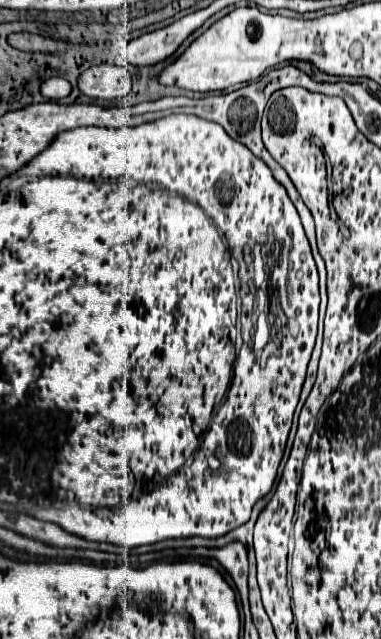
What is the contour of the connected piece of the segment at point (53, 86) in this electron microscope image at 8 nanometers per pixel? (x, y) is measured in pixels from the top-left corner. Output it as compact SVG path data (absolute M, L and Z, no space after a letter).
M56 76L43 82L40 92L47 100L58 101L67 97L71 89L72 86L66 79Z

